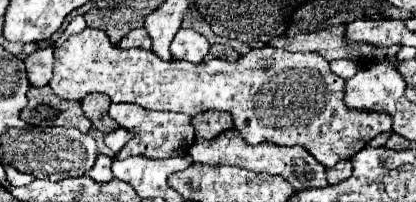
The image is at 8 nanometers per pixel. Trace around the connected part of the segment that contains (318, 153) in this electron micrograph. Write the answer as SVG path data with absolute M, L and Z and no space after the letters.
M84 28L80 34L72 34L60 48L54 50L54 76L50 80L50 88L54 90L56 96L64 98L64 100L82 100L84 96L92 94L92 92L102 92L106 96L110 96L112 102L136 102L140 104L142 108L146 110L162 110L162 112L182 112L182 114L190 114L190 116L196 116L198 112L202 110L220 110L220 112L230 112L232 118L234 118L234 126L240 130L242 138L248 142L248 144L260 144L260 142L274 142L274 144L280 144L280 146L294 146L294 144L300 144L304 146L320 164L324 164L326 168L332 168L338 160L348 160L352 158L356 152L360 152L374 136L382 134L382 132L388 132L392 130L392 118L384 112L374 112L374 110L352 110L344 104L344 86L346 86L346 80L342 80L340 76L332 74L330 70L330 62L314 52L288 52L288 50L280 50L280 48L274 48L274 46L264 46L264 48L254 48L250 50L248 54L240 56L236 62L226 62L226 60L210 60L210 62L200 62L200 64L190 64L190 62L184 62L184 60L172 60L172 62L164 62L160 60L152 50L142 50L142 48L130 48L130 50L124 50L124 48L118 48L110 42L110 38L104 34L104 30L96 30L96 28Z

